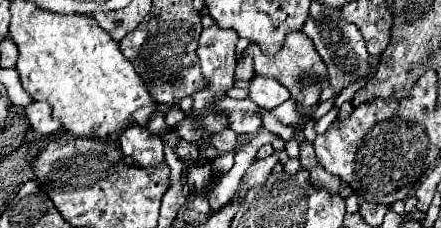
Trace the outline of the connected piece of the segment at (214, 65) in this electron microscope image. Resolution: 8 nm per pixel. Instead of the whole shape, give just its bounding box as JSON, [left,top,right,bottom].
[193,25,239,111]

